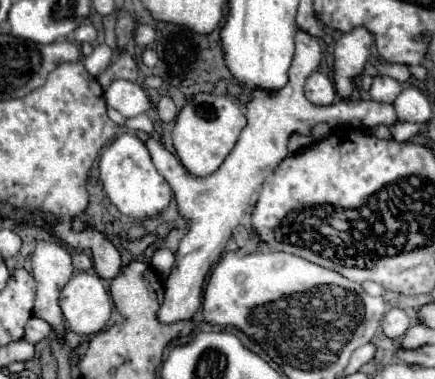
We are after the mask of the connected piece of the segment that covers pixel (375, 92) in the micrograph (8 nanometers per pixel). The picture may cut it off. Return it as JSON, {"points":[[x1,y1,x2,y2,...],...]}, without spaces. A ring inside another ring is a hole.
{"points":[[376,74,376,76,374,76,372,88,370,88,372,100,384,102,384,104,392,104,400,92,402,92,402,84,396,82,394,78,382,76,382,74]]}

